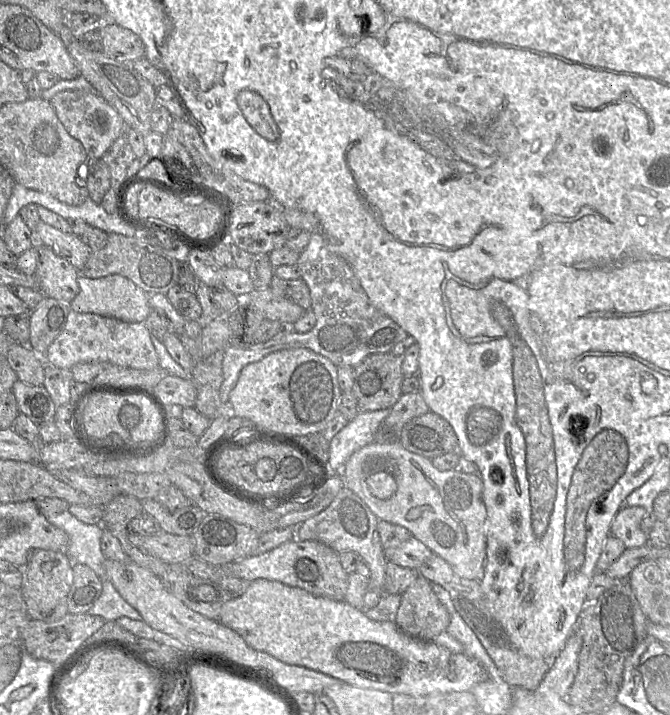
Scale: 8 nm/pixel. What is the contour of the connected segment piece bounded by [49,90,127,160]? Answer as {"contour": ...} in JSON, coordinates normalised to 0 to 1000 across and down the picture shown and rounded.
{"contour":[[[97,126],[73,141],[100,185],[125,206],[131,222],[151,222],[158,210],[184,186],[188,175],[179,159],[146,130]]]}

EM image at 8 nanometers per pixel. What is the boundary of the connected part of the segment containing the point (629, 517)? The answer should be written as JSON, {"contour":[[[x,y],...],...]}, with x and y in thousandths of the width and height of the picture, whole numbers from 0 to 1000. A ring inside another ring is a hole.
{"contour":[[[931,706],[912,731],[912,748],[922,752],[934,768],[963,764],[967,751],[955,740],[955,731],[964,717],[966,715],[957,708]]]}

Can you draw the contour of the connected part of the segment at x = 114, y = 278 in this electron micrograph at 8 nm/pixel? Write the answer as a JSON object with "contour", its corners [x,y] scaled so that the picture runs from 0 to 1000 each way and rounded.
{"contour":[[[119,383],[115,394],[118,408],[104,422],[106,435],[140,438],[149,442],[200,452],[215,450],[225,438],[225,431],[221,424],[221,410],[184,386],[170,383],[136,390]]]}

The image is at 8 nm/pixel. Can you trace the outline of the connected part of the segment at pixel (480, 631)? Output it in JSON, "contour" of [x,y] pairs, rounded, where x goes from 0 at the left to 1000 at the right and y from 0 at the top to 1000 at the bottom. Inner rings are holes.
{"contour":[[[652,775],[634,783],[624,799],[627,806],[636,808],[642,815],[657,818],[670,829],[679,853],[712,890],[755,955],[766,964],[800,965],[818,938],[822,923],[785,917],[764,899],[748,871],[730,852],[715,814],[682,804],[676,794]]]}

